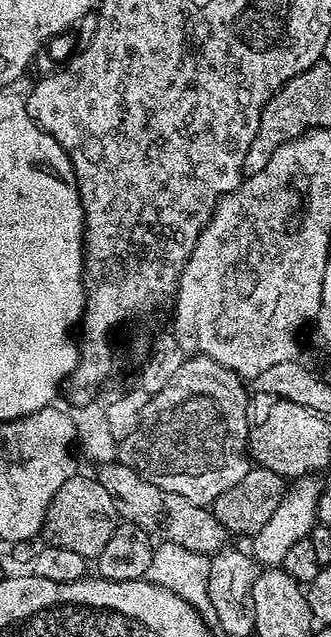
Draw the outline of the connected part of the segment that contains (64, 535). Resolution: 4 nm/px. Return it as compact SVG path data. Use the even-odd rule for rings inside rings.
M76 475L65 479L57 495L53 495L43 520L41 537L48 546L61 547L86 559L95 559L101 551L105 551L105 543L113 539L113 531L120 523L120 515L109 491L105 491L94 476Z

